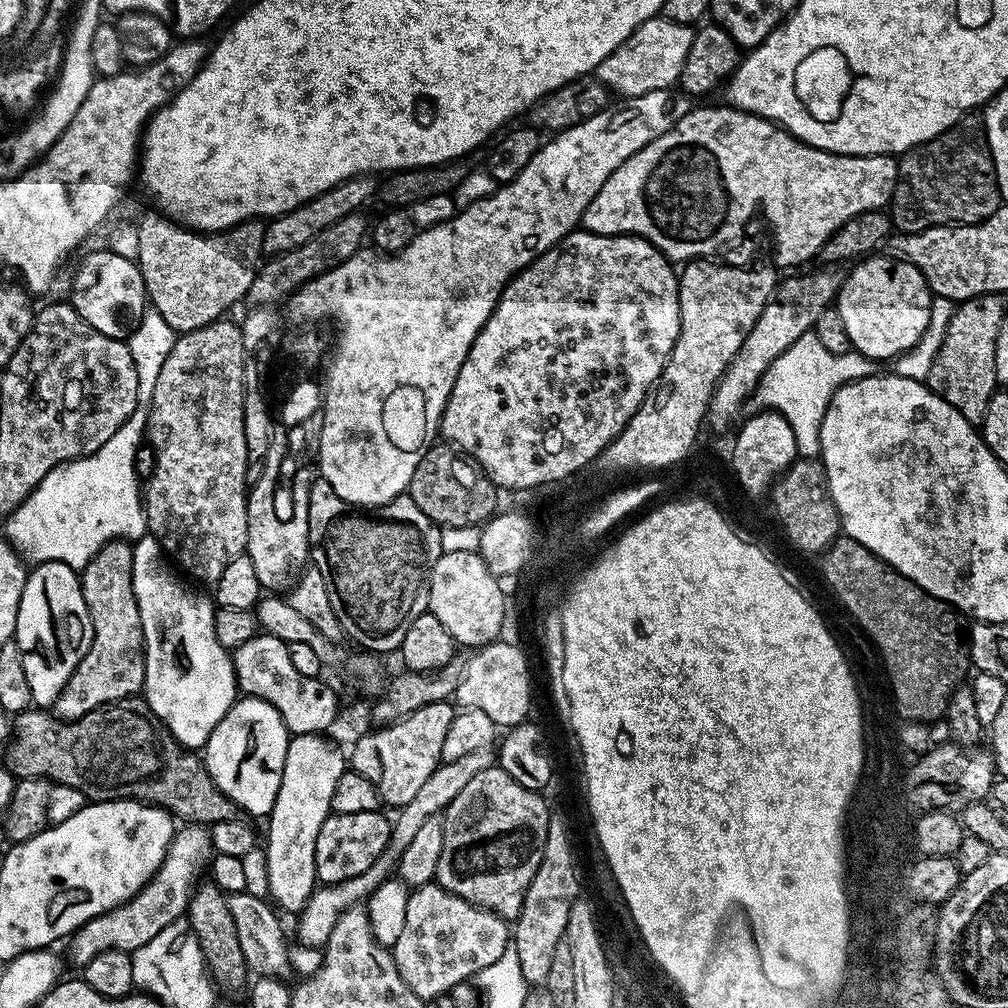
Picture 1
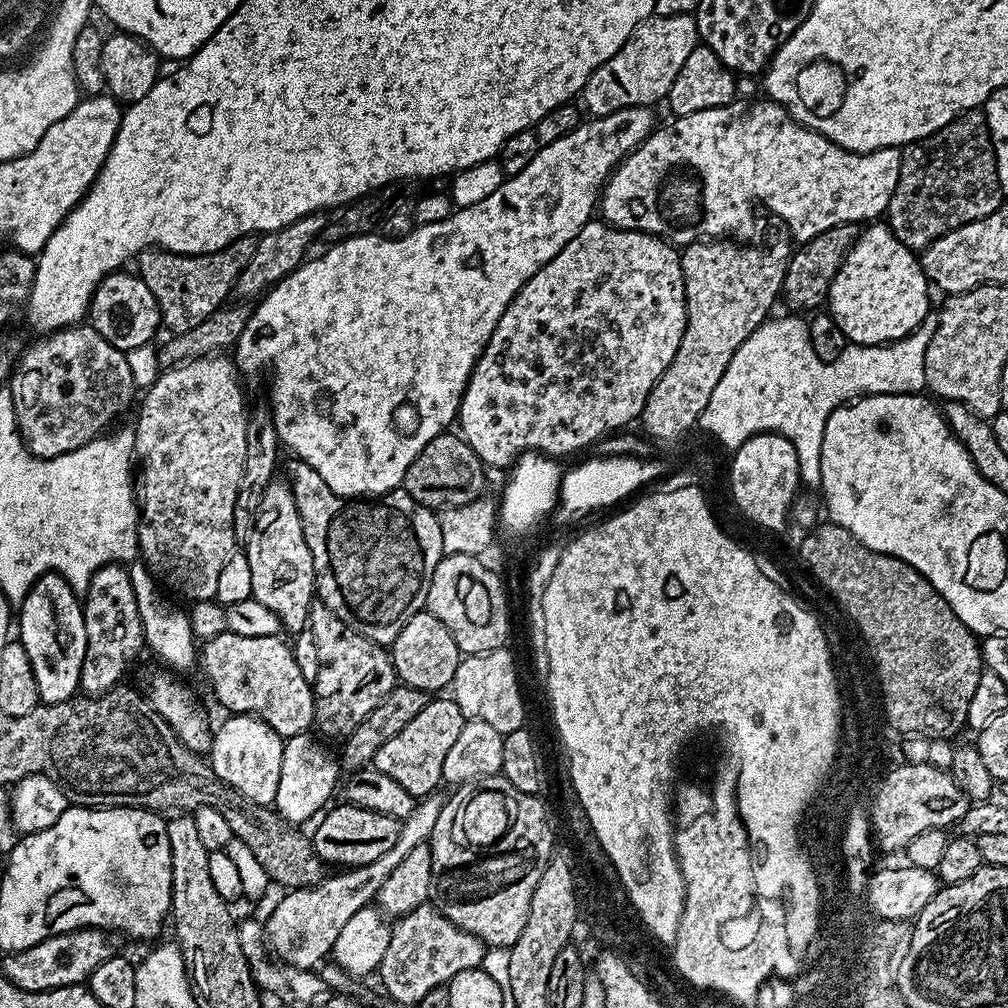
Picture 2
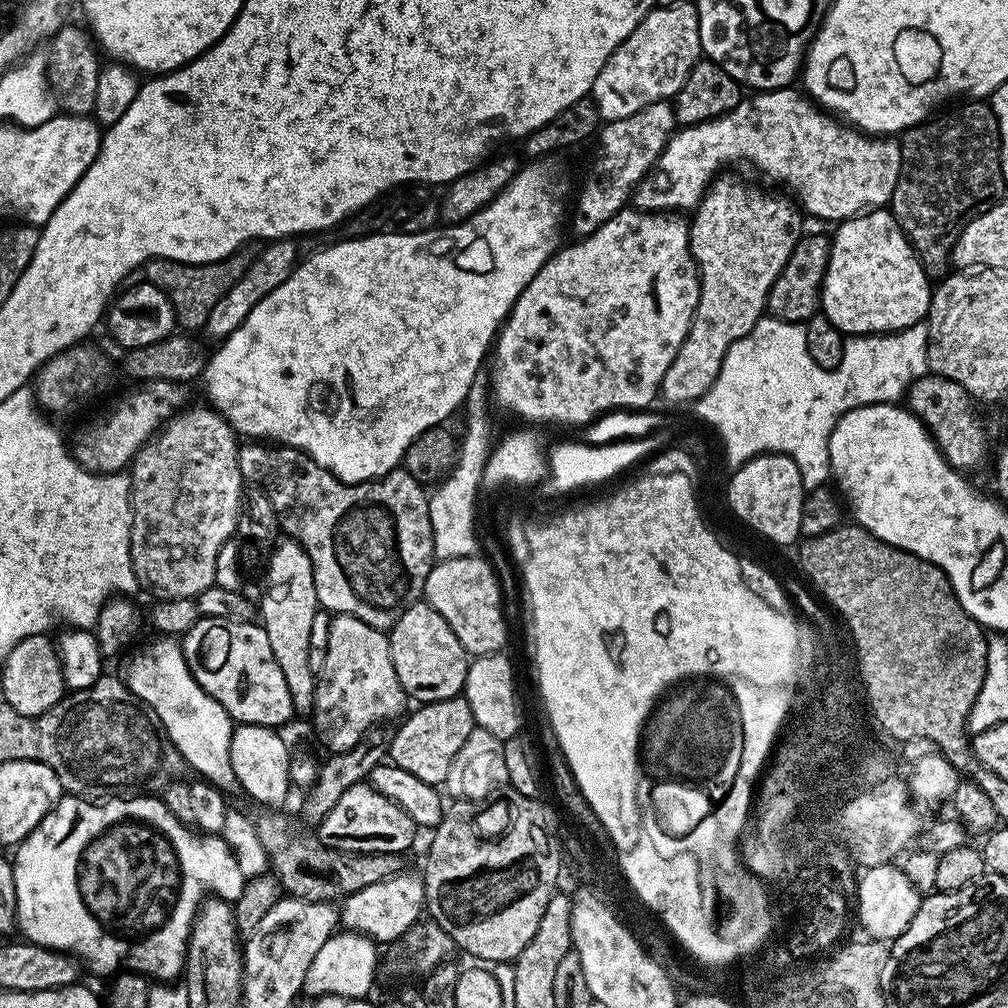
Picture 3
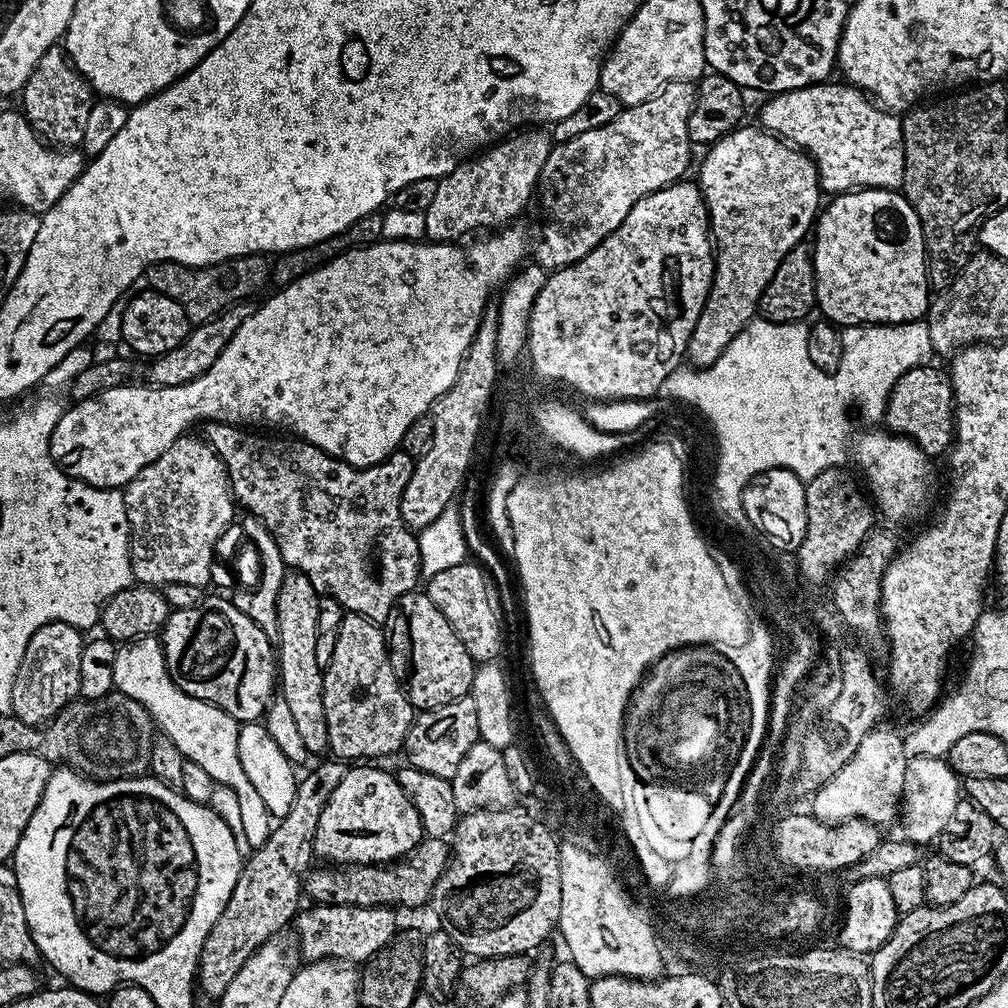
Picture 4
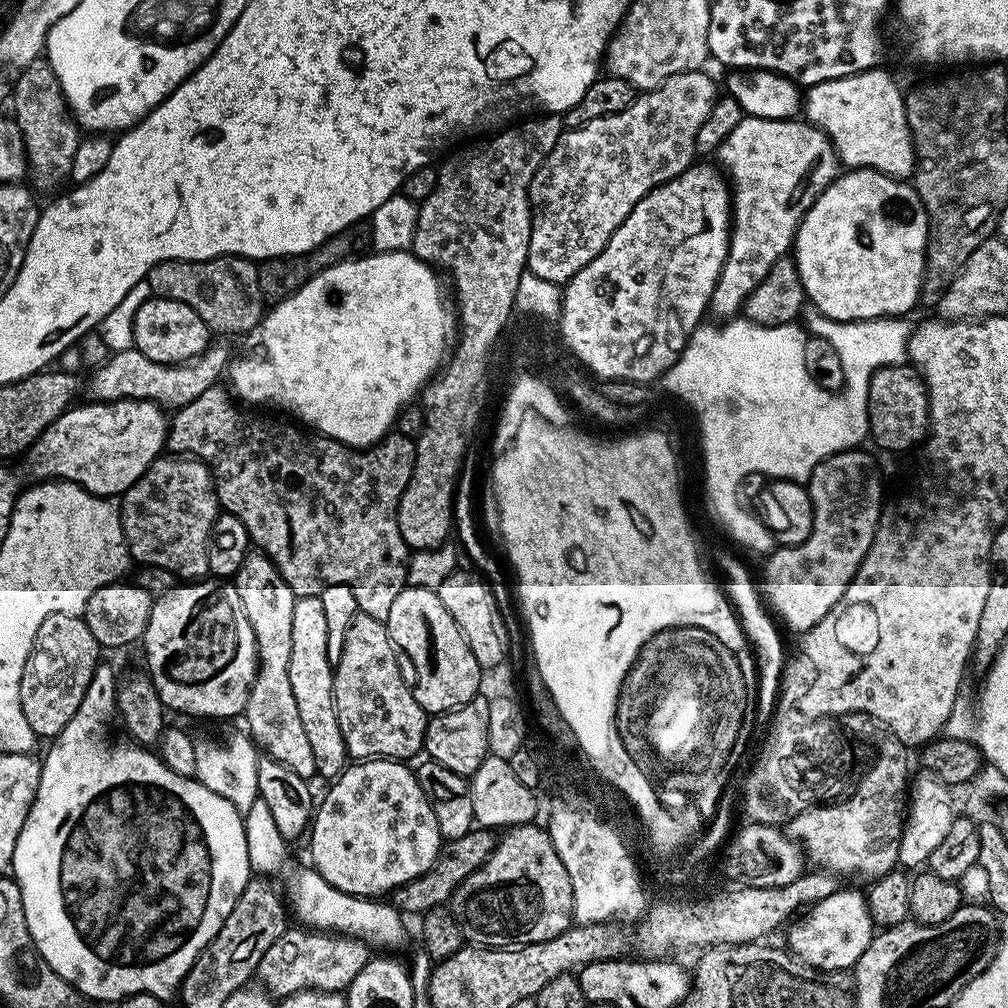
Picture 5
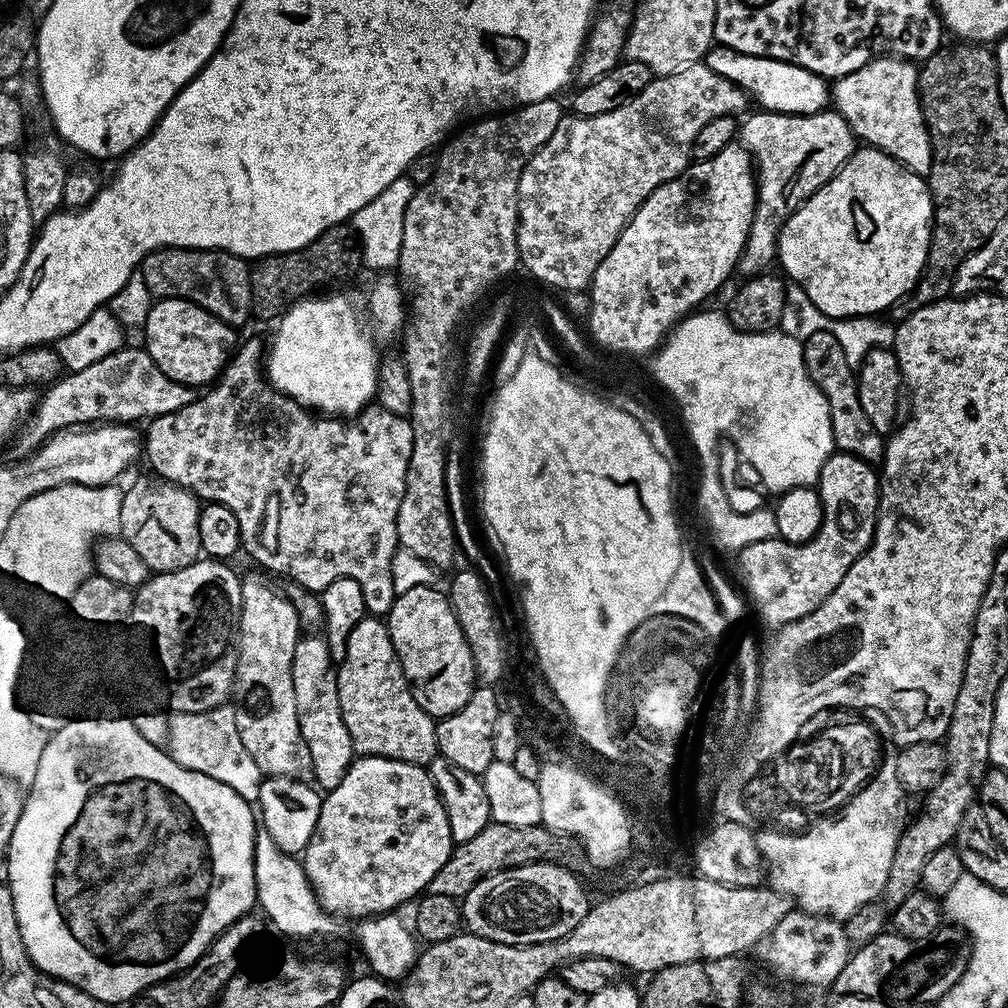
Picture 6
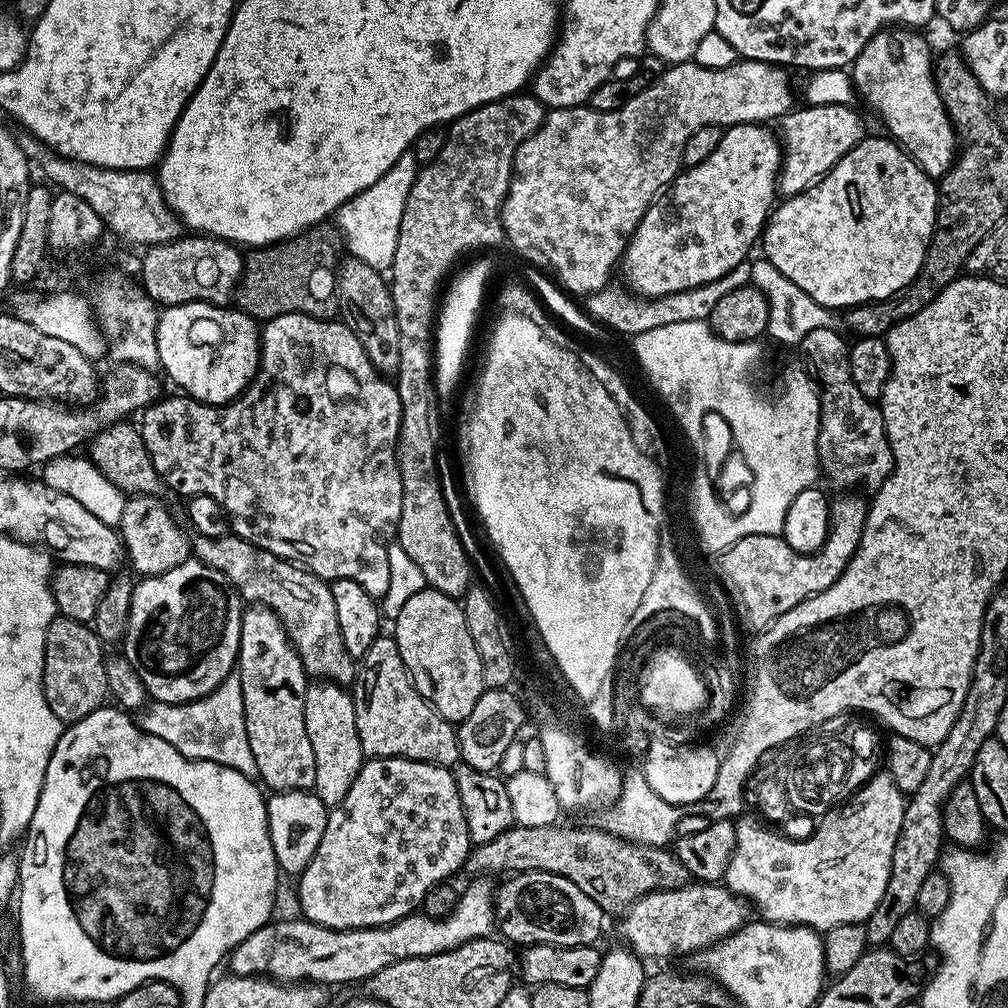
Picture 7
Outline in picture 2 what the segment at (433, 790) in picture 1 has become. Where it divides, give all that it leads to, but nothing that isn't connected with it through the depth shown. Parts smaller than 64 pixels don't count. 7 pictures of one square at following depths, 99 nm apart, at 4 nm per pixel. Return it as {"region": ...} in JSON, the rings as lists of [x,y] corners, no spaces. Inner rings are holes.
{"region":[[[440,794],[417,799],[414,810],[401,823],[398,842],[394,842],[394,846],[382,854],[382,858],[374,858],[374,862],[369,864],[357,864],[351,870],[337,871],[340,872],[337,876],[329,875],[313,888],[285,891],[276,909],[266,919],[267,947],[292,967],[312,970],[327,961],[334,942],[338,942],[338,934],[342,934],[342,926],[346,926],[346,922],[350,922],[358,910],[369,907],[379,897],[382,882],[394,874],[402,858],[406,858],[414,846],[425,843],[431,837],[434,822],[438,822],[438,814],[442,814],[444,802],[445,797]]]}

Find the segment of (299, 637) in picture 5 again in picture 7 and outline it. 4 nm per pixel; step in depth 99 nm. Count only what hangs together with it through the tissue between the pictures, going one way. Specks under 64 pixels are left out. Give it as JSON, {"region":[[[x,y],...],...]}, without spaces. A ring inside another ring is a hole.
{"region":[[[331,682],[313,683],[306,694],[304,717],[306,735],[310,737],[310,746],[314,746],[314,791],[316,797],[331,810],[342,802],[342,798],[346,798],[366,759],[358,738],[358,722],[351,691]]]}

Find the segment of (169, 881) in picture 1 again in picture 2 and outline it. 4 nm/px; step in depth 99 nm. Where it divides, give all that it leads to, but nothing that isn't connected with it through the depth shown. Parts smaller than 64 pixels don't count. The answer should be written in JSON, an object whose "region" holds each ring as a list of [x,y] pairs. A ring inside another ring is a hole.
{"region":[[[75,928],[54,934],[21,952],[9,952],[3,957],[2,974],[24,992],[49,992],[55,988],[87,985],[94,970],[117,955],[117,937],[102,928]]]}

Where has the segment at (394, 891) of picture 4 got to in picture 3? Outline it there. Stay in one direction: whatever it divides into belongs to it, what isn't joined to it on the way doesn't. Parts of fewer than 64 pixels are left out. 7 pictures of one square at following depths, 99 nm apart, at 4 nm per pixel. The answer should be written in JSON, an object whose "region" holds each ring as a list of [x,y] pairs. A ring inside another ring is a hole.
{"region":[[[260,810],[257,816],[254,816],[254,823],[256,826],[256,833],[258,834],[258,842],[262,842],[262,850],[266,850],[268,855],[268,863],[271,871],[274,873],[277,880],[280,881],[280,887],[293,900],[305,900],[306,902],[322,902],[327,904],[329,902],[343,901],[344,897],[354,894],[358,890],[366,890],[366,886],[374,886],[374,882],[382,882],[386,878],[396,876],[399,872],[405,871],[406,864],[404,864],[405,857],[399,852],[343,852],[342,850],[334,850],[330,846],[326,846],[319,838],[315,831],[309,830],[303,823],[292,824],[292,820],[286,813],[280,812],[284,810]]]}

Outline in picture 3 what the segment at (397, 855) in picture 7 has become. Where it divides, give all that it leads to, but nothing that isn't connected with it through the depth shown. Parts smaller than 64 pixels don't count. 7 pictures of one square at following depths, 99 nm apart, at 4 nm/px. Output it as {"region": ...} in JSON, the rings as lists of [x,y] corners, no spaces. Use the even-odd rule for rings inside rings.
{"region":[[[365,782],[350,786],[342,798],[334,805],[334,810],[326,814],[326,818],[318,826],[318,835],[322,843],[334,850],[343,852],[399,852],[407,853],[411,846],[412,839],[418,833],[418,826],[390,798],[378,794],[371,784]]]}

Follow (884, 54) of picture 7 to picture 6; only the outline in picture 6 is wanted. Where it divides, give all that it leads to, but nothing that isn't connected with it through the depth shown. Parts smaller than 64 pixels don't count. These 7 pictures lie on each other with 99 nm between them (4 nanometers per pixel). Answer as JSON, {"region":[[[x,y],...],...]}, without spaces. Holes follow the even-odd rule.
{"region":[[[891,54],[878,56],[858,70],[839,77],[831,85],[830,100],[835,111],[839,112],[842,118],[846,118],[857,141],[882,150],[887,156],[893,156],[899,164],[906,165],[914,174],[927,177],[932,165],[932,143],[928,137],[928,127],[924,124],[924,110],[920,106],[920,95],[916,92],[917,75],[918,68],[913,61]]]}

